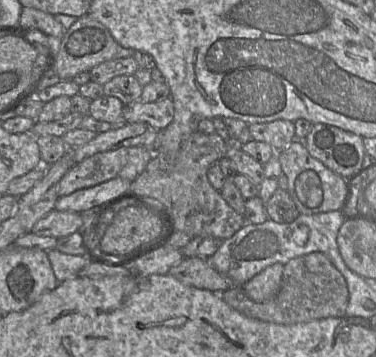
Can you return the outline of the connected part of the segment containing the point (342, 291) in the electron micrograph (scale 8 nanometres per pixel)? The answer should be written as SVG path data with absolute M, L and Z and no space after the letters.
M318 251L293 258L284 264L280 290L266 302L253 301L243 287L230 287L220 295L230 307L248 317L281 325L344 317L349 302L344 276L324 253Z

